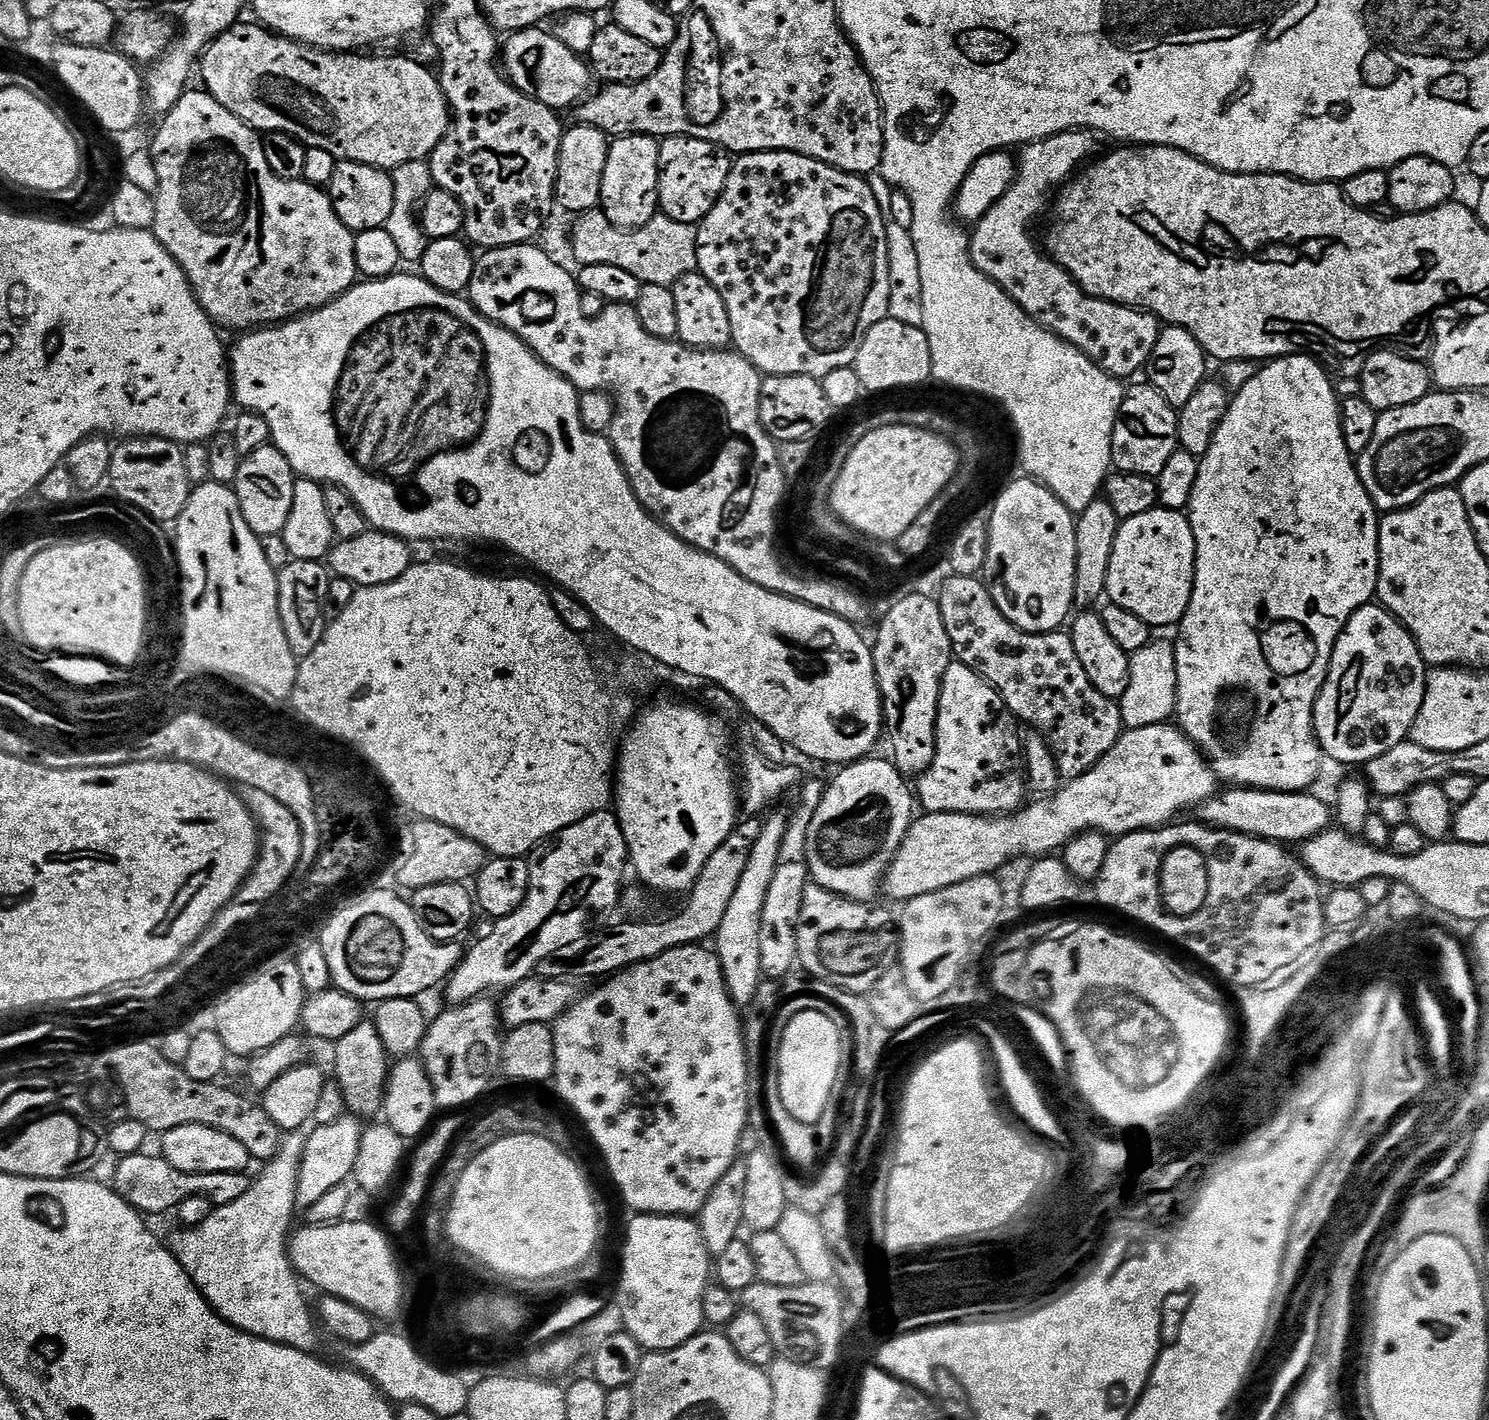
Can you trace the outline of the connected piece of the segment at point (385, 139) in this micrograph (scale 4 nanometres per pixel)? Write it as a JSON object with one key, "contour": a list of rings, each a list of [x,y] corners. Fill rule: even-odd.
{"contour":[[[237,22],[232,28],[226,30],[218,36],[207,49],[205,49],[202,59],[198,64],[198,72],[204,75],[203,87],[215,100],[222,102],[230,114],[242,118],[252,128],[261,134],[270,132],[281,132],[290,134],[296,141],[305,148],[317,148],[326,150],[334,154],[337,162],[342,160],[353,160],[362,162],[366,166],[383,168],[385,170],[395,170],[406,162],[415,160],[427,161],[432,152],[442,142],[442,138],[447,134],[450,127],[450,113],[448,110],[448,99],[444,97],[444,91],[440,85],[437,73],[432,72],[424,64],[419,64],[416,60],[411,60],[408,56],[372,56],[376,54],[357,54],[356,52],[330,52],[323,48],[314,48],[311,44],[299,44],[296,40],[288,40],[285,36],[277,36],[275,32],[268,31],[263,24],[251,22],[244,24]]]}

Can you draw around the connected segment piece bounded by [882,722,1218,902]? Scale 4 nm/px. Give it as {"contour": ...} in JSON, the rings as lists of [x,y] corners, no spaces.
{"contour":[[[1175,723],[1127,729],[1120,735],[1120,741],[1090,771],[1077,780],[1067,781],[1055,794],[1037,799],[1040,800],[1037,804],[1029,803],[1018,813],[930,812],[921,815],[921,820],[920,817],[913,819],[898,854],[888,868],[888,875],[884,877],[883,891],[889,892],[899,902],[907,902],[922,898],[922,894],[946,890],[946,886],[958,886],[958,882],[966,882],[970,878],[999,873],[1003,864],[1019,856],[1043,858],[1059,853],[1064,845],[1083,832],[1102,832],[1109,838],[1119,838],[1127,832],[1167,826],[1179,817],[1176,816],[1179,812],[1195,809],[1216,795],[1216,770],[1204,759],[1205,753]]]}

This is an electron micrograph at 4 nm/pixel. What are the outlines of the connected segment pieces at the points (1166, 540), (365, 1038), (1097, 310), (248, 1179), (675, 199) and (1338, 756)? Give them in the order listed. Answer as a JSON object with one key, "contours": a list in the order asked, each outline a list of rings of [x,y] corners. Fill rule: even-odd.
{"contours":[[[[1155,507],[1138,518],[1130,518],[1121,523],[1118,538],[1114,538],[1114,554],[1110,554],[1110,574],[1106,574],[1107,599],[1113,604],[1138,614],[1154,630],[1179,625],[1180,619],[1190,606],[1196,573],[1196,543],[1194,530],[1184,512],[1169,508]]],[[[366,1018],[350,1034],[335,1041],[336,1048],[336,1076],[349,1109],[357,1117],[381,1115],[384,1106],[384,1089],[388,1087],[388,1073],[390,1071],[390,1057],[386,1046],[382,1044],[382,1037],[378,1034],[375,1023]]],[[[1077,130],[1054,134],[1045,140],[1036,140],[1033,144],[1023,145],[1018,152],[1016,180],[1010,186],[1010,190],[1006,190],[1006,194],[1002,194],[1002,198],[997,204],[971,229],[970,247],[974,266],[978,266],[978,270],[982,270],[982,274],[990,277],[1003,292],[1010,294],[1010,298],[1014,298],[1014,302],[1018,302],[1018,306],[1022,306],[1022,310],[1026,310],[1026,314],[1030,318],[1038,321],[1048,332],[1060,336],[1068,344],[1082,350],[1082,354],[1089,356],[1106,374],[1125,378],[1124,376],[1132,376],[1135,372],[1143,373],[1147,369],[1148,359],[1150,354],[1154,354],[1154,346],[1162,331],[1162,322],[1151,312],[1142,312],[1138,308],[1127,308],[1121,304],[1086,294],[1061,264],[1056,263],[1051,256],[1045,254],[1041,245],[1040,248],[1036,245],[1036,240],[1032,237],[1031,230],[1028,229],[1028,224],[1034,223],[1043,214],[1044,207],[1046,207],[1046,212],[1060,189],[1093,155],[1091,152],[1096,148],[1095,139],[1097,140],[1097,137],[1091,131]]],[[[143,1154],[123,1157],[117,1163],[114,1175],[114,1187],[124,1201],[131,1208],[149,1217],[156,1216],[159,1212],[168,1212],[179,1209],[182,1202],[195,1196],[206,1196],[213,1205],[238,1202],[246,1190],[250,1190],[253,1177],[248,1172],[219,1172],[218,1174],[194,1174],[183,1172],[170,1162],[160,1157],[146,1157]]],[[[669,136],[660,140],[660,207],[659,211],[663,215],[674,218],[674,222],[686,222],[687,224],[699,225],[700,221],[706,218],[706,214],[710,214],[710,210],[718,202],[718,198],[722,194],[722,190],[726,186],[726,178],[730,178],[730,170],[732,169],[733,157],[725,152],[718,144],[711,144],[705,140],[695,140],[689,136]]],[[[1376,602],[1359,608],[1336,639],[1332,667],[1328,669],[1328,677],[1320,688],[1314,706],[1312,727],[1316,730],[1316,739],[1320,742],[1323,755],[1340,764],[1367,766],[1374,758],[1378,758],[1378,754],[1386,754],[1386,750],[1409,739],[1418,718],[1418,710],[1422,710],[1429,671],[1416,639],[1393,612]]]]}

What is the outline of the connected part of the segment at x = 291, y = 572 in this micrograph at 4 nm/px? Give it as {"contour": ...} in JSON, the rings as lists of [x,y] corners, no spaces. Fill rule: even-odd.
{"contour":[[[291,560],[277,575],[278,610],[282,618],[282,626],[286,630],[290,650],[294,650],[298,658],[310,655],[314,646],[322,642],[324,629],[330,623],[326,609],[332,579],[329,565],[319,560]]]}

